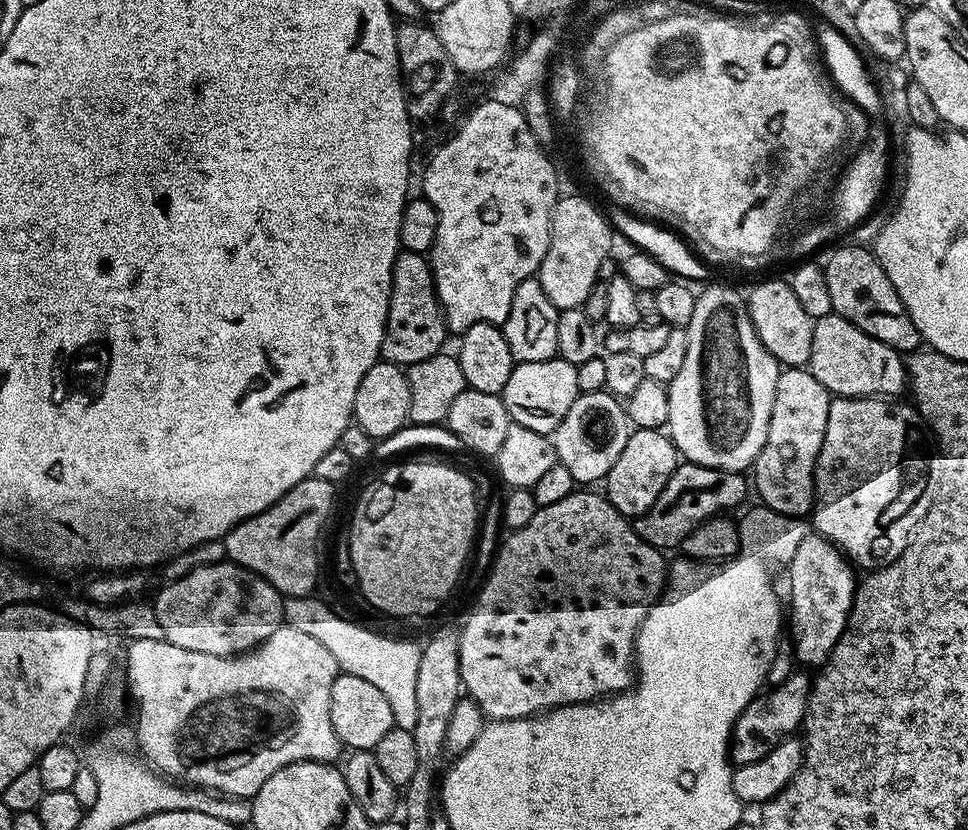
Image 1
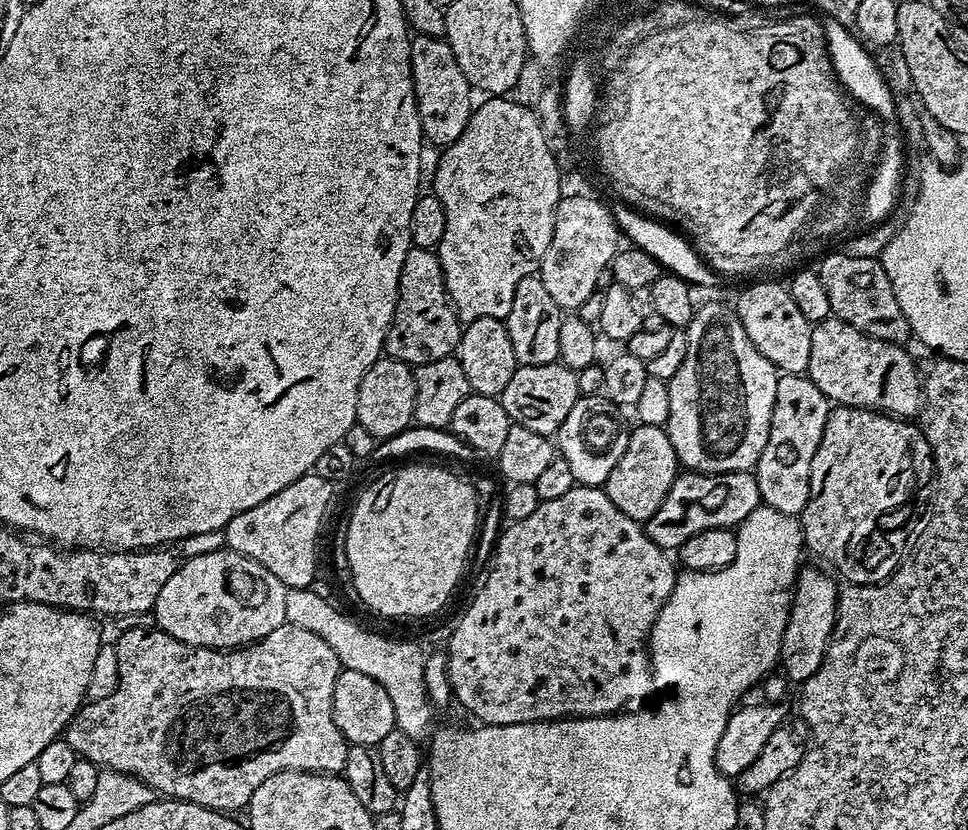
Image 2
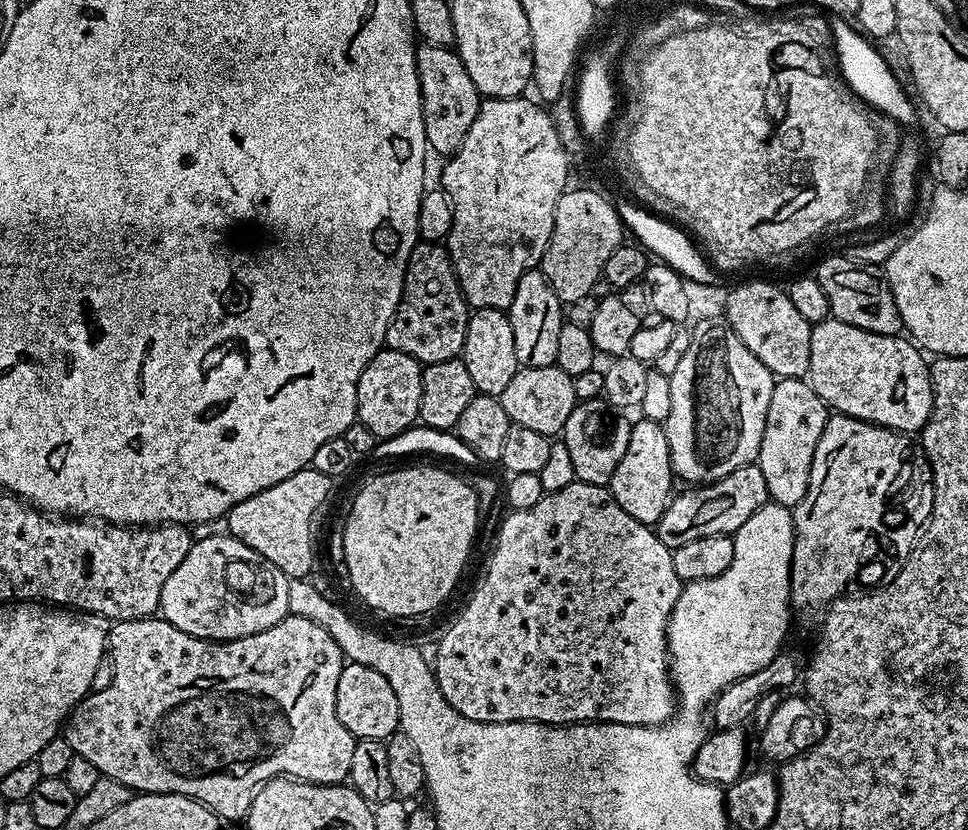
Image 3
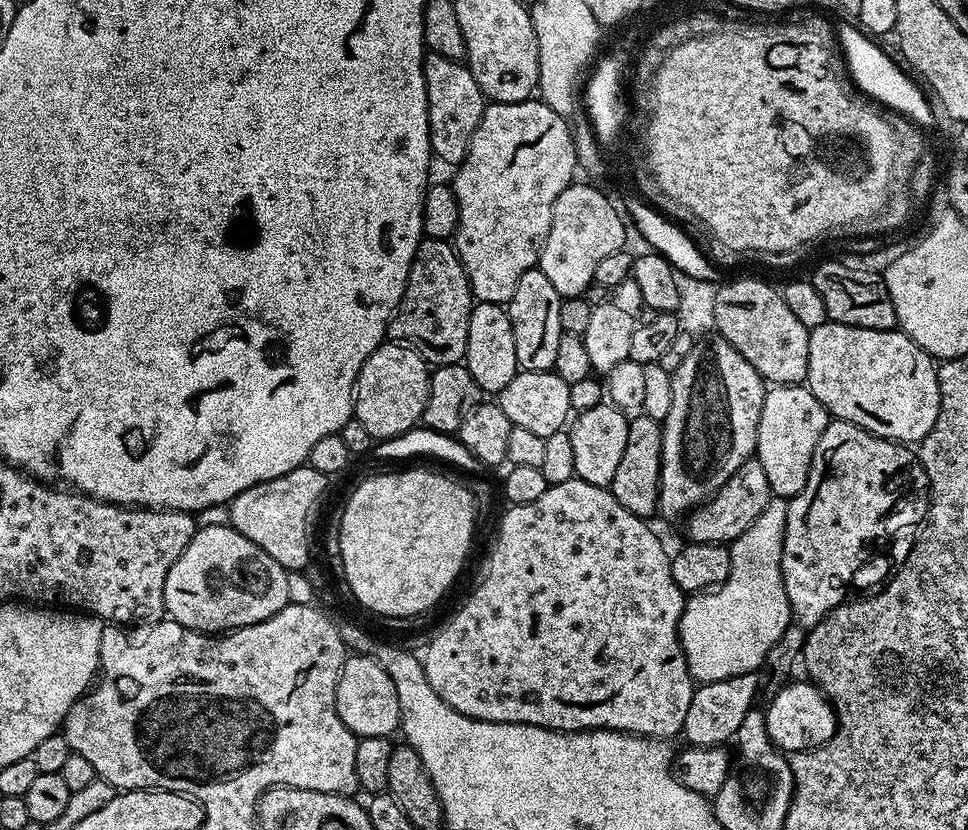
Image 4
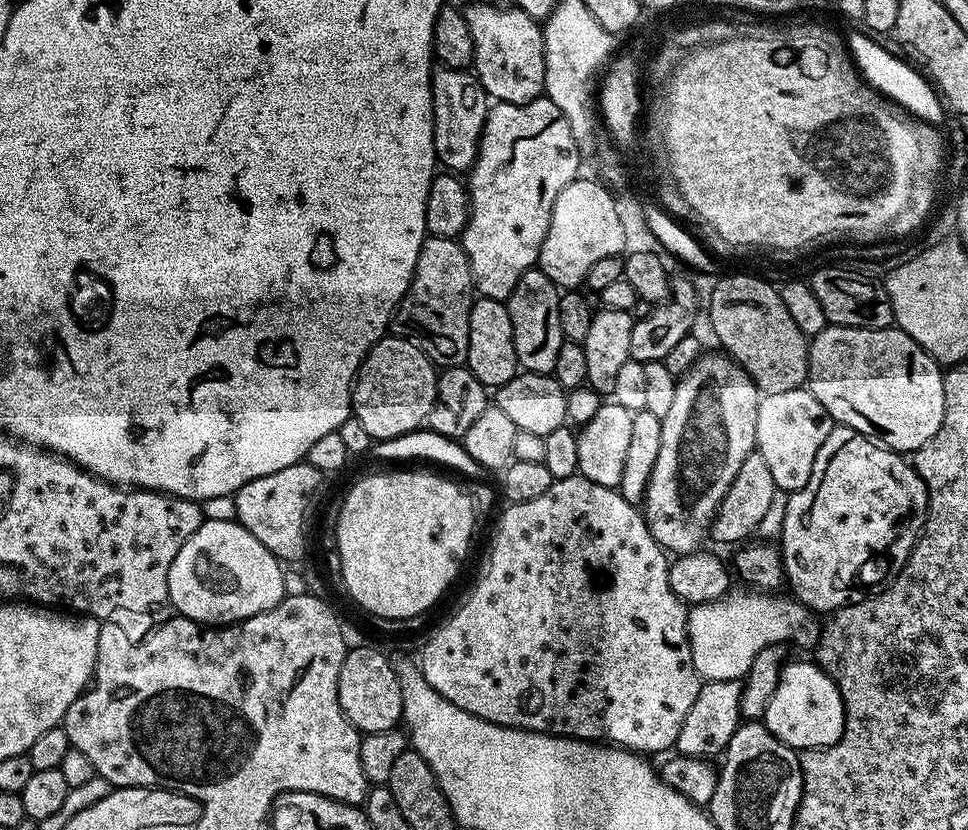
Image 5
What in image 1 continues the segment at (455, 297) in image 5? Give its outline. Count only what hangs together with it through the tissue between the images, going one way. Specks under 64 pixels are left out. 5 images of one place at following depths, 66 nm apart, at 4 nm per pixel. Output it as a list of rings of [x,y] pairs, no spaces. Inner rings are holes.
[[[401,252],[394,258],[392,289],[388,303],[388,317],[380,347],[381,357],[387,363],[407,366],[430,358],[445,347],[446,325],[444,312],[436,297],[432,281],[432,265],[427,255],[419,252]]]

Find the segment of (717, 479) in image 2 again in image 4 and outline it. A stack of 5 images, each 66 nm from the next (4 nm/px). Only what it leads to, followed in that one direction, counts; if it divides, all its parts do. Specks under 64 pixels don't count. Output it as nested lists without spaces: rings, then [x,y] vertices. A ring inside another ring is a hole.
[[[753,458],[746,461],[713,496],[687,513],[688,525],[684,532],[693,544],[727,545],[738,539],[752,525],[754,518],[758,518],[758,514],[766,510],[772,499],[770,482],[766,482],[766,470],[762,470],[760,461]]]

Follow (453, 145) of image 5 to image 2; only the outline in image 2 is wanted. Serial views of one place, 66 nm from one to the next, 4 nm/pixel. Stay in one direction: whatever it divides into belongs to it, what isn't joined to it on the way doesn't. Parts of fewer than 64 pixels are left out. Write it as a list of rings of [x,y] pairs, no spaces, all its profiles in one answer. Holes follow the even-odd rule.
[[[413,35],[410,46],[410,70],[412,71],[412,85],[414,86],[414,98],[416,109],[420,115],[420,131],[423,139],[432,144],[437,144],[437,149],[443,150],[466,130],[466,126],[472,117],[474,107],[474,89],[468,83],[466,74],[462,74],[462,66],[458,66],[458,58],[454,58],[454,50],[450,50],[447,39],[438,36]]]

